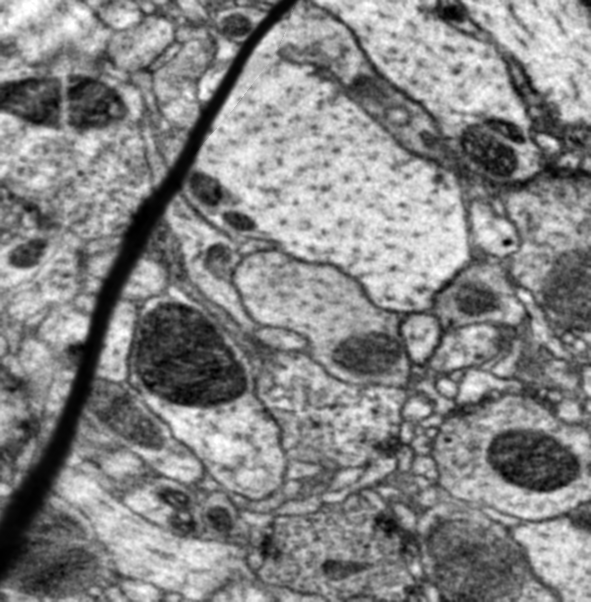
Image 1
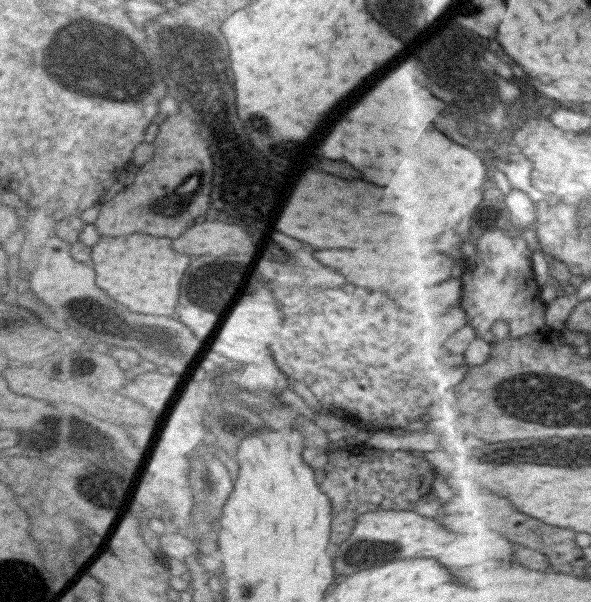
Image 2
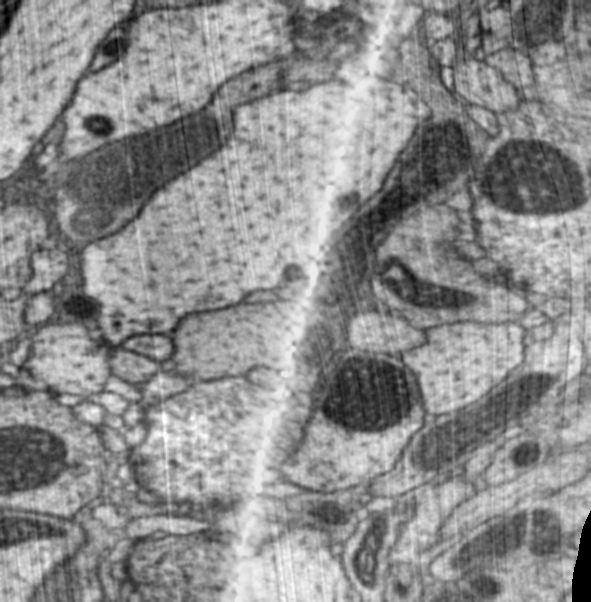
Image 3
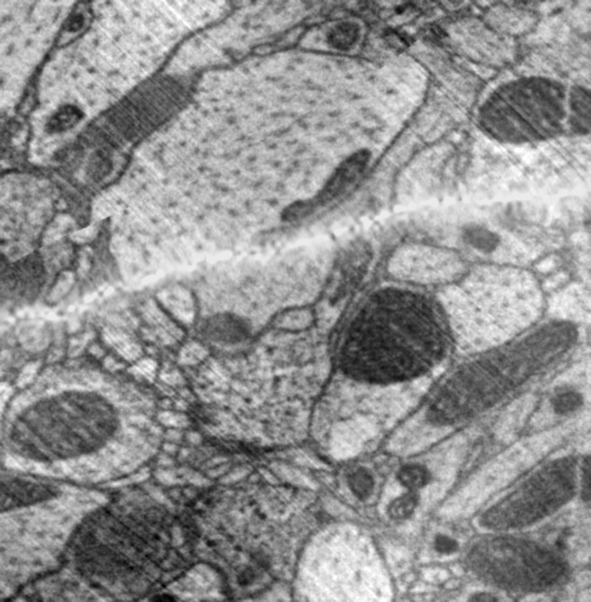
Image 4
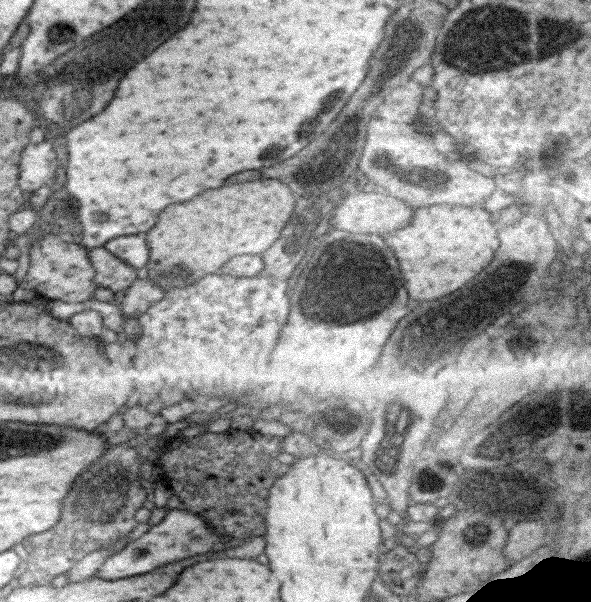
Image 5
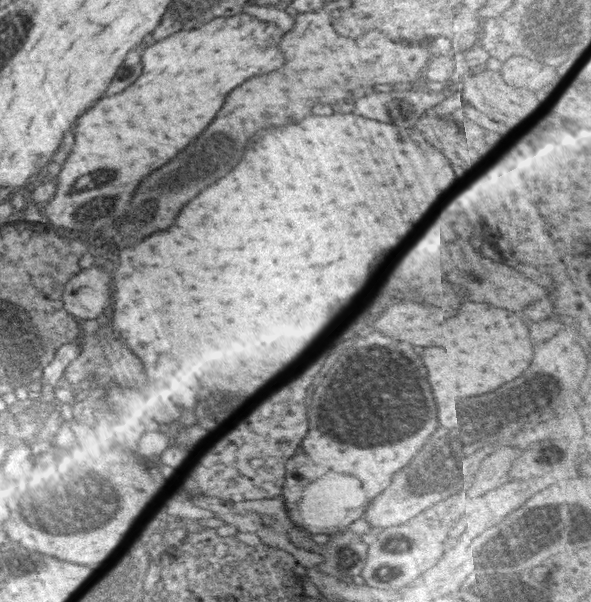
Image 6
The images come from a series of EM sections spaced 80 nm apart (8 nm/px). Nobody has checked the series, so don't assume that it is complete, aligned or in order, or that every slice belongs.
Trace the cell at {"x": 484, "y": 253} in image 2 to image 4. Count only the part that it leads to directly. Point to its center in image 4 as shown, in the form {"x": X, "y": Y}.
{"x": 117, "y": 326}

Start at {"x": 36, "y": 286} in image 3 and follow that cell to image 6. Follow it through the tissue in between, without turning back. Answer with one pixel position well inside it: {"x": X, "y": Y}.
{"x": 89, "y": 293}

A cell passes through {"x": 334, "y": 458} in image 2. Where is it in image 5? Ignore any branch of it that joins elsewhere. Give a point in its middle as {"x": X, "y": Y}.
{"x": 225, "y": 477}

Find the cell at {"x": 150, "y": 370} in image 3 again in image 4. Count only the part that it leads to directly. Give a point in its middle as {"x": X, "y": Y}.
{"x": 157, "y": 329}

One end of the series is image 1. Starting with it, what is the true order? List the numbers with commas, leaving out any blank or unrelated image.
1, 6, 4, 5, 3, 2

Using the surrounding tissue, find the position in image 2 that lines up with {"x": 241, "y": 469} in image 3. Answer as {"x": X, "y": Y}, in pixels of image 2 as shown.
{"x": 339, "y": 377}

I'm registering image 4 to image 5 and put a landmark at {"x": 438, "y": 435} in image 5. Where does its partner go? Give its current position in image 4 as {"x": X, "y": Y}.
{"x": 451, "y": 496}

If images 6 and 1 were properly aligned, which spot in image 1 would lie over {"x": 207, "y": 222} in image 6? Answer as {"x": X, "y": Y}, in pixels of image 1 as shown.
{"x": 379, "y": 151}

